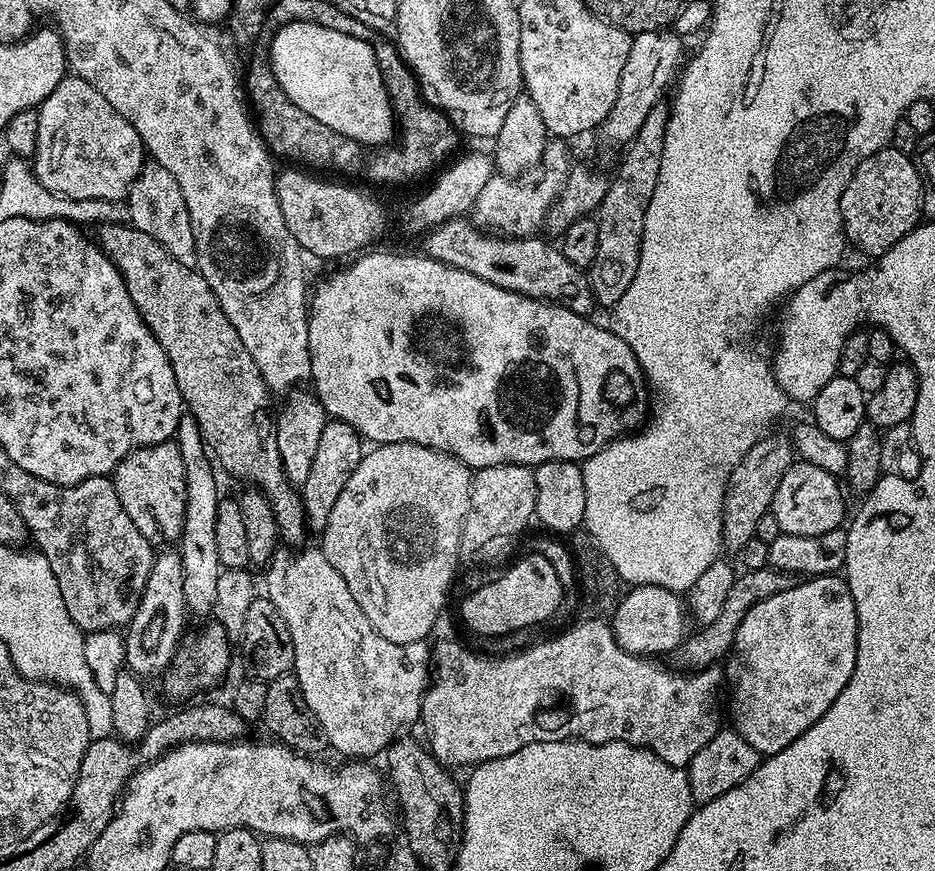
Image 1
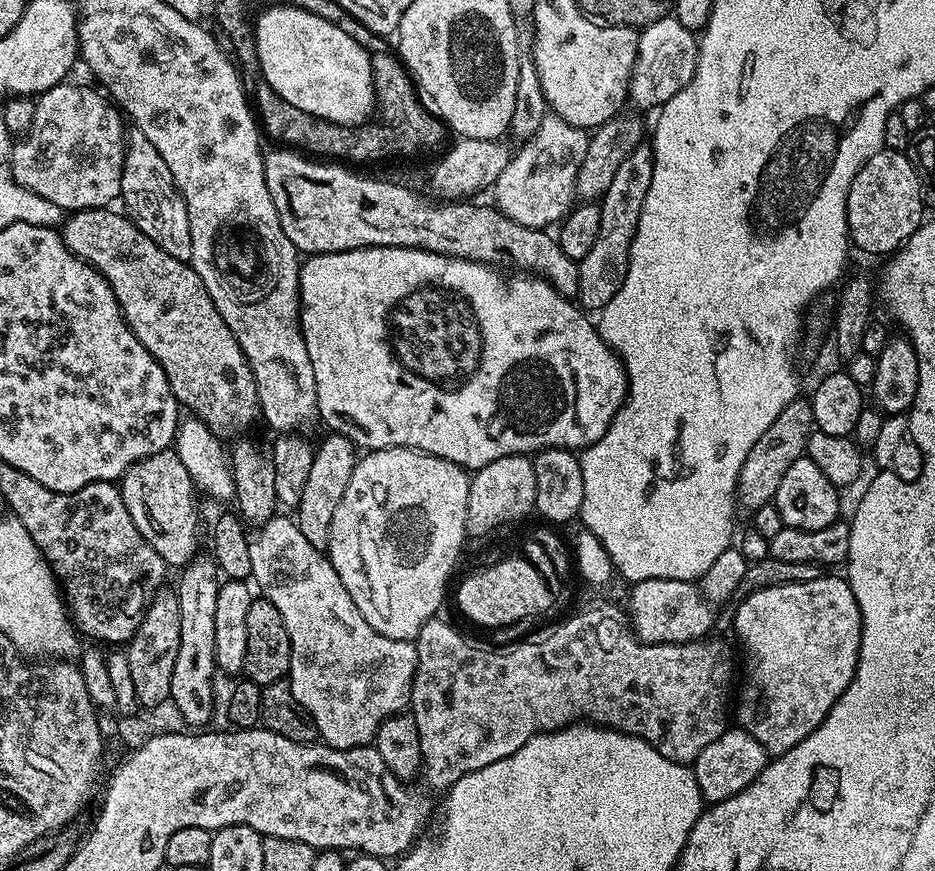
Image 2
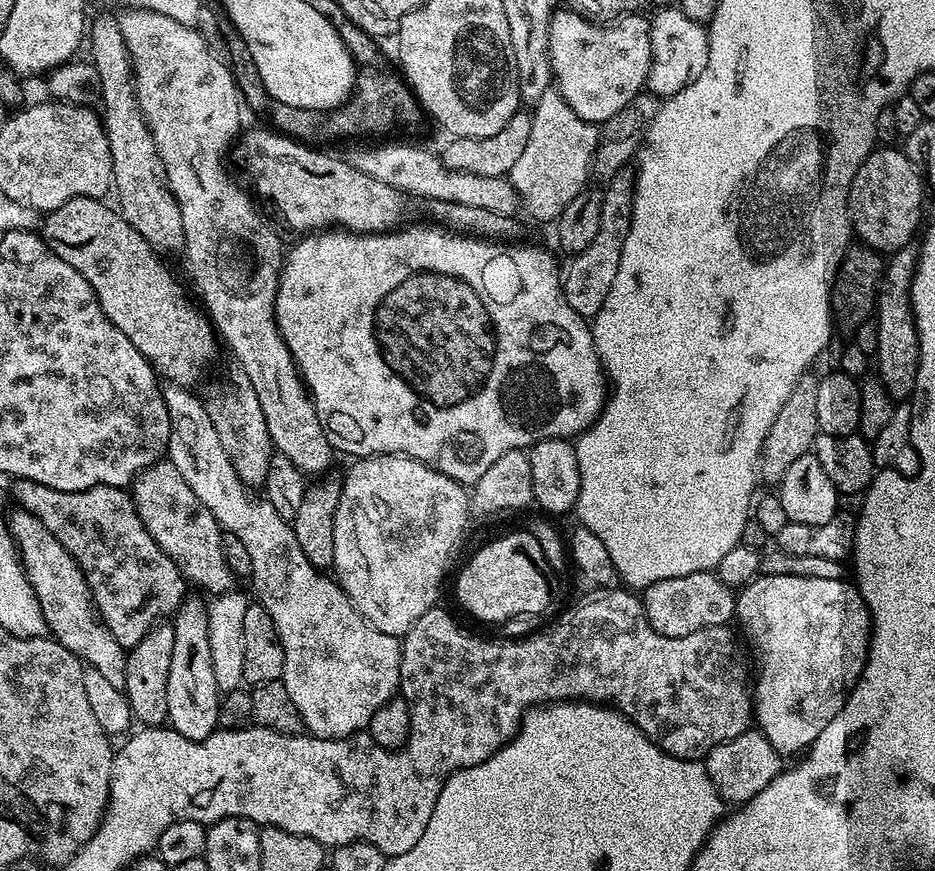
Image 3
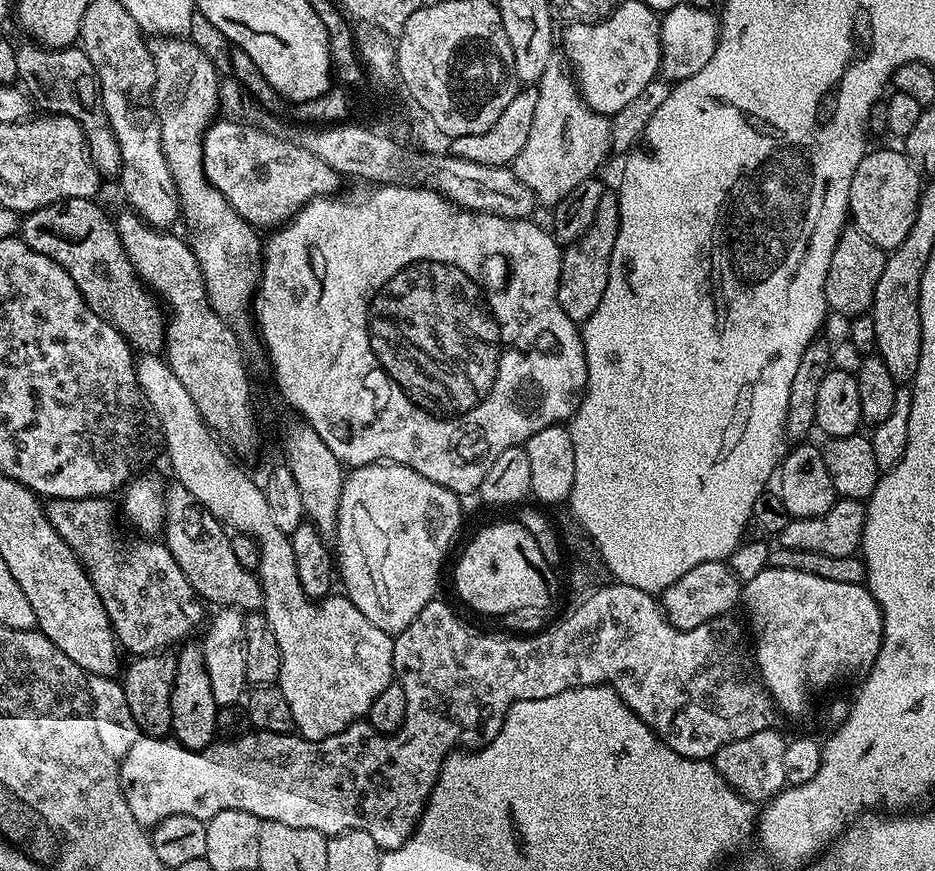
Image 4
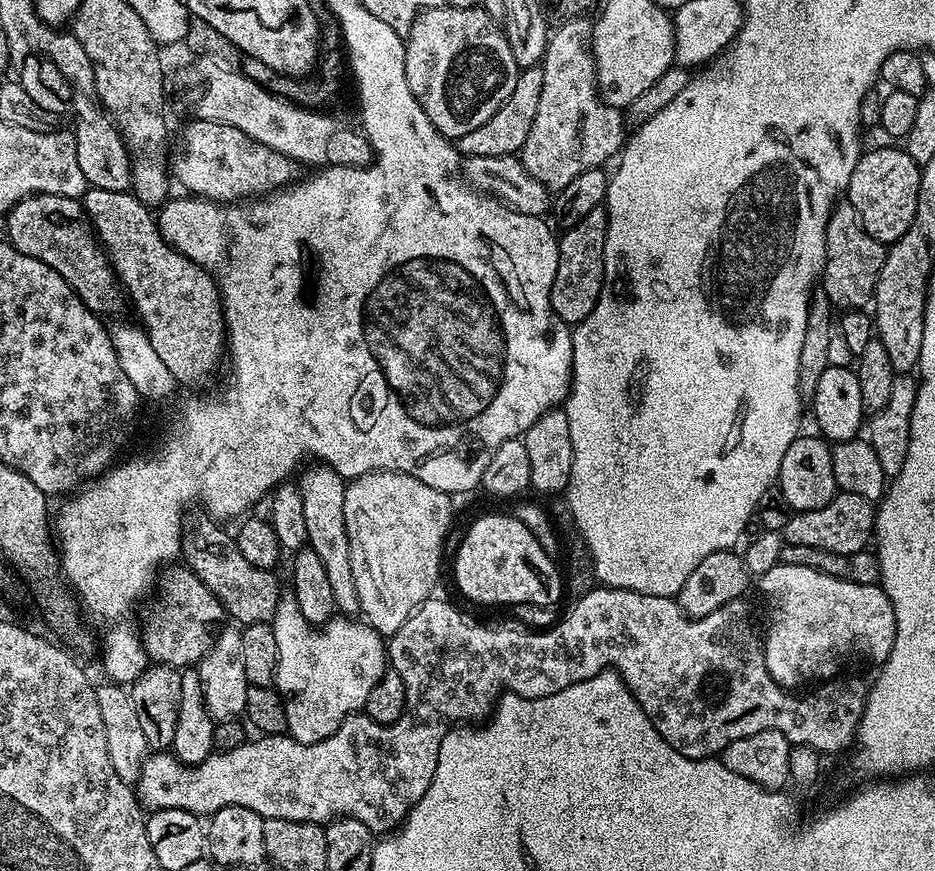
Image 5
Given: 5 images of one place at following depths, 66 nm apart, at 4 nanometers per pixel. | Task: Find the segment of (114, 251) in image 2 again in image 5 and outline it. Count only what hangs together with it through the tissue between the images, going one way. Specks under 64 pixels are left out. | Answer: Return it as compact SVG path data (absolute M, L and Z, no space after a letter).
M46 193L27 196L9 209L6 220L7 243L30 258L38 258L38 262L46 262L46 266L62 274L62 278L66 278L66 282L79 294L91 312L116 312L126 304L126 293L120 287L116 271L108 260L108 253L97 240L79 199Z

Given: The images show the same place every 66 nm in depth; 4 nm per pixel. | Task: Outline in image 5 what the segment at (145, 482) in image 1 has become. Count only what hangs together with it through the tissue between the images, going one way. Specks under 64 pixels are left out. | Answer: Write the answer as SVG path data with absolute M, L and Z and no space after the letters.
M203 518L189 527L182 537L182 560L194 575L222 602L225 613L232 616L237 625L266 624L274 618L282 589L276 581L276 572L255 568L242 556L231 535L223 532L215 519Z

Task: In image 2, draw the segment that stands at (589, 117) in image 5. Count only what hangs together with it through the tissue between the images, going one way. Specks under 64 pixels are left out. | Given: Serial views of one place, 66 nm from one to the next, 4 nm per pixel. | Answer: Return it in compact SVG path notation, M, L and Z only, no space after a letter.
M555 114L545 116L536 133L527 137L525 145L513 155L506 170L498 174L490 189L491 195L496 195L495 207L506 214L506 218L518 222L518 226L548 230L559 225L572 211L577 199L578 168L582 166L582 158L586 158L589 139L585 129L570 126L570 122Z

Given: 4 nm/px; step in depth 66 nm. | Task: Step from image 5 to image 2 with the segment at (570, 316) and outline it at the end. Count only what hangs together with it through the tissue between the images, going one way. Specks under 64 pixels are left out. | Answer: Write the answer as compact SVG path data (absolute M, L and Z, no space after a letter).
M645 142L630 150L626 158L622 158L622 166L618 166L610 190L600 197L600 225L598 239L590 249L590 254L582 258L578 290L575 299L579 307L585 310L599 310L606 307L610 298L618 294L622 282L626 278L626 270L630 262L630 246L634 242L634 234L638 230L638 218L642 214L642 202L646 202L646 190L650 190L650 177L654 174L654 158L651 143Z

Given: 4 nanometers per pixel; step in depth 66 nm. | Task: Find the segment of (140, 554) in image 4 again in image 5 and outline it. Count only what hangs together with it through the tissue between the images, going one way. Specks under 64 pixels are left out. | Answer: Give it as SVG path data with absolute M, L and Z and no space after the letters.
M165 567L159 573L160 605L145 618L139 633L149 661L188 670L199 665L200 659L212 649L220 629L225 627L226 613L210 586L203 584L188 567L176 567Z

